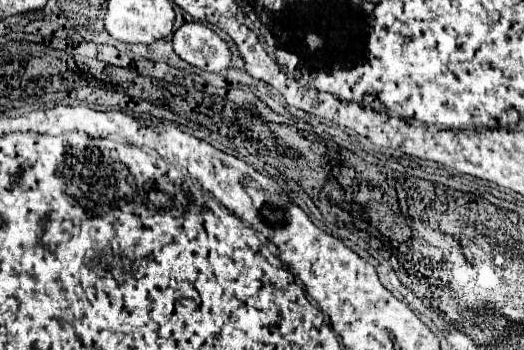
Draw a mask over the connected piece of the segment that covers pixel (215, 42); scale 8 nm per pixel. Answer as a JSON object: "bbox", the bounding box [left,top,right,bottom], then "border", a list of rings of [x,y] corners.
{"bbox":[173,22,231,72],"border":[[[185,22],[173,34],[173,50],[191,66],[223,72],[231,62],[229,44],[201,22]]]}

